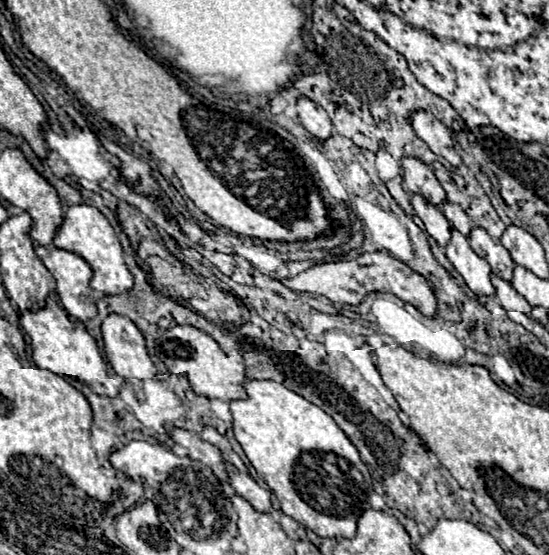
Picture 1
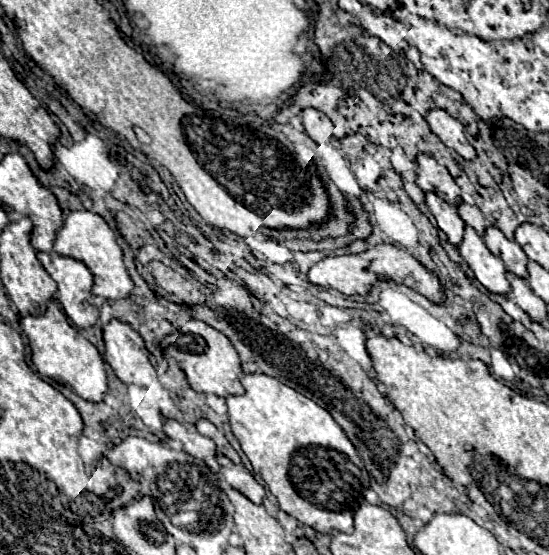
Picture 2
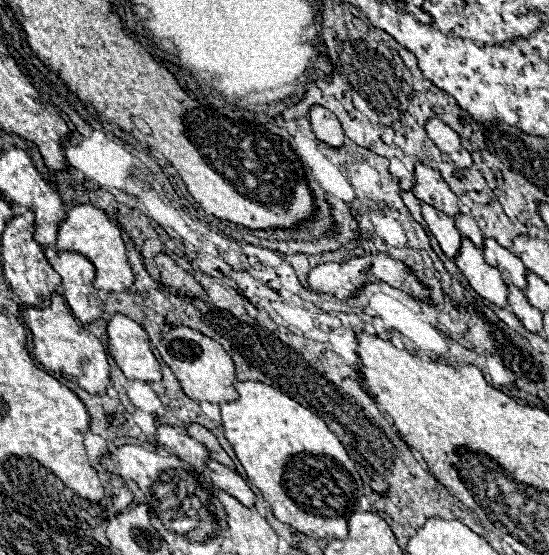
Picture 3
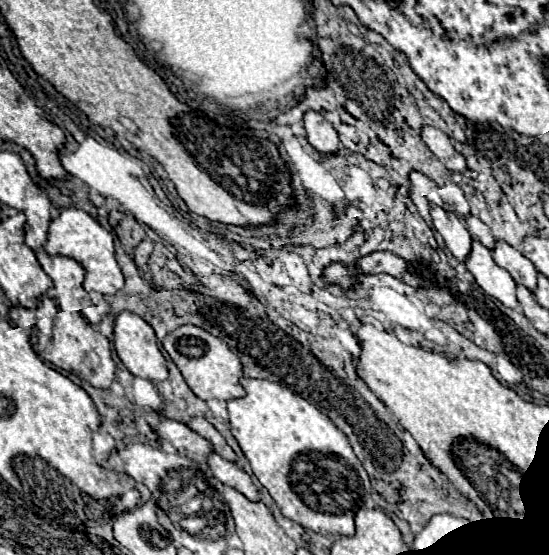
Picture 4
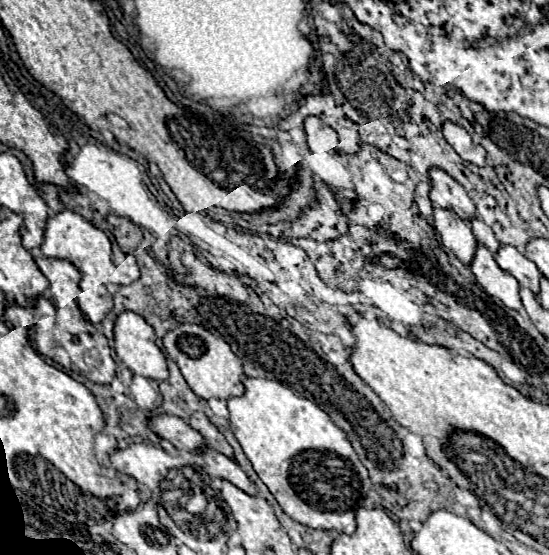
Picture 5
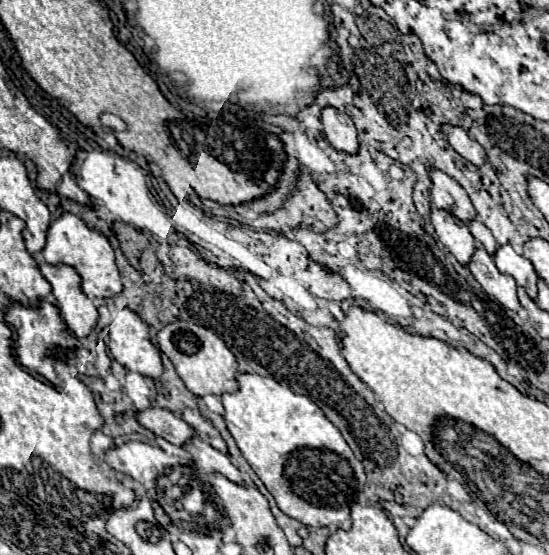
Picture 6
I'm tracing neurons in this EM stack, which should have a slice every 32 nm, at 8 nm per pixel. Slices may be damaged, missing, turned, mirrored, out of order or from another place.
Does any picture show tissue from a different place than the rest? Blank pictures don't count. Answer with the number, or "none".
none

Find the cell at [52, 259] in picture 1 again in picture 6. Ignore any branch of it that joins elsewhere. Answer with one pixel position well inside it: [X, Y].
[79, 311]

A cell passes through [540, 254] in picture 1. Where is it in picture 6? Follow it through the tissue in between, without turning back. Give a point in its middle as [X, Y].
[547, 264]

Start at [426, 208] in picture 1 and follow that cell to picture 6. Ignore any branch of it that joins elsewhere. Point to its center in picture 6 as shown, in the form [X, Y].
[454, 236]

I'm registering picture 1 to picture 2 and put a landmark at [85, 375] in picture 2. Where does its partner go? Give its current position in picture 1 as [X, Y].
[82, 369]

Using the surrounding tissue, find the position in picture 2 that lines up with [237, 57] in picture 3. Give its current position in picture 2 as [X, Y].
[232, 63]

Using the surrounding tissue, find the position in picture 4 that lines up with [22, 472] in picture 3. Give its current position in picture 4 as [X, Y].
[30, 469]

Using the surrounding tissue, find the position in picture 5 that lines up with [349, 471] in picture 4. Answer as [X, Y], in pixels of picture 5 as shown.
[350, 469]

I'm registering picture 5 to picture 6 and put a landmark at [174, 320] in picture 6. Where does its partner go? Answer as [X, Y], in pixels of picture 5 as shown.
[178, 324]

